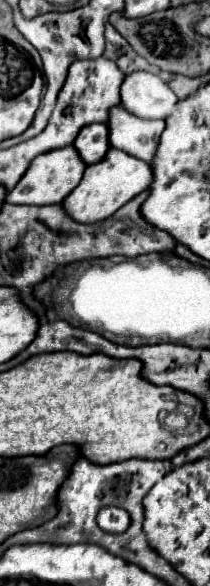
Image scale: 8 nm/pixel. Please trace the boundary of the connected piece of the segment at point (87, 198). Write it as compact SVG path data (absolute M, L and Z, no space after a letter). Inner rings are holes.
M111 148L109 154L105 154L105 158L101 162L85 168L83 180L65 198L65 202L61 206L75 222L93 224L93 222L109 218L123 204L127 204L131 198L135 198L137 194L147 190L151 180L153 180L153 174L151 174L151 168L147 162L141 162L139 158L133 158L131 154L125 154L117 148Z

